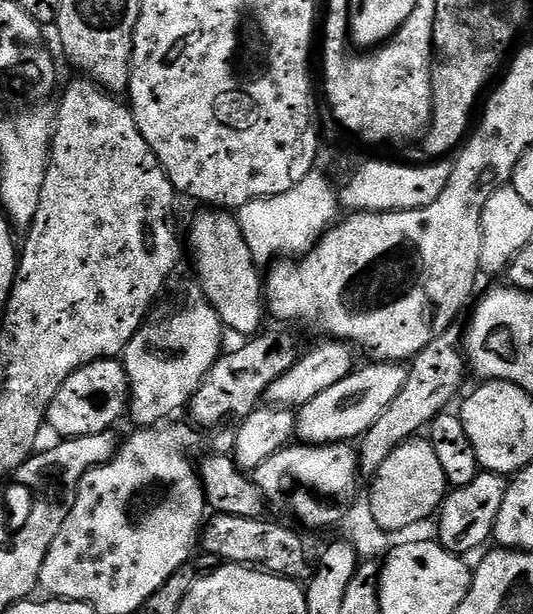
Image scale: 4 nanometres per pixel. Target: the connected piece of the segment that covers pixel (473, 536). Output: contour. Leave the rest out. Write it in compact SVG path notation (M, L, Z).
M481 472L473 480L473 484L456 486L444 498L439 508L437 523L439 535L437 541L450 554L467 556L470 550L483 546L495 533L497 512L501 512L501 500L505 500L509 482L504 475Z

